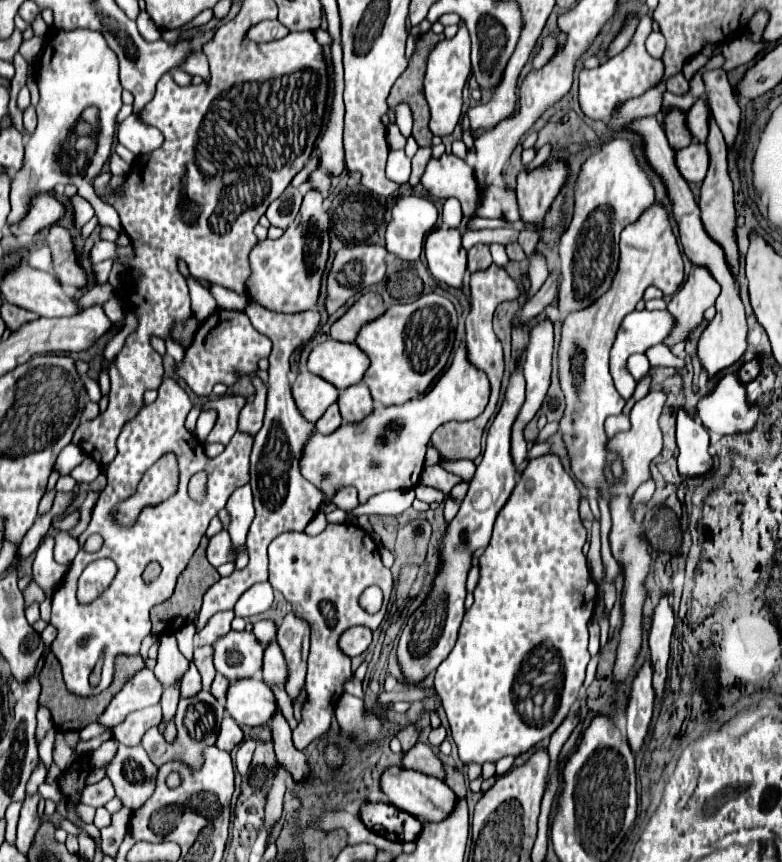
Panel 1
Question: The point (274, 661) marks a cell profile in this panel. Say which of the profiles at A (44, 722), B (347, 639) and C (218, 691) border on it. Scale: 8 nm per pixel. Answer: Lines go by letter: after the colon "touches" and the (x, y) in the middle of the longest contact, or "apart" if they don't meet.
A: apart
B: apart
C: apart

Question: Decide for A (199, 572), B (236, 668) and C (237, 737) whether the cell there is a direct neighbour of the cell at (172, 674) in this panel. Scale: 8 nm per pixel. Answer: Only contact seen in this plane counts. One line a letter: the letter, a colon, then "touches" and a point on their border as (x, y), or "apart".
A: touches (165, 633)
B: apart
C: apart

